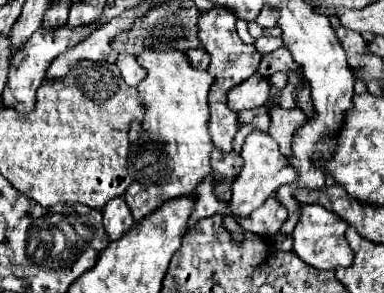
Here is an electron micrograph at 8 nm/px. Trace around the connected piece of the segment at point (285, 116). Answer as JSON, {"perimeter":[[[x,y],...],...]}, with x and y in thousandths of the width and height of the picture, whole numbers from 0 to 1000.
{"perimeter":[[[727,358],[706,372],[706,427],[701,427],[701,461],[727,488],[732,522],[753,543],[763,529],[758,488],[763,488],[763,454],[784,440],[784,427],[799,413],[794,386],[784,372],[732,372]]]}

